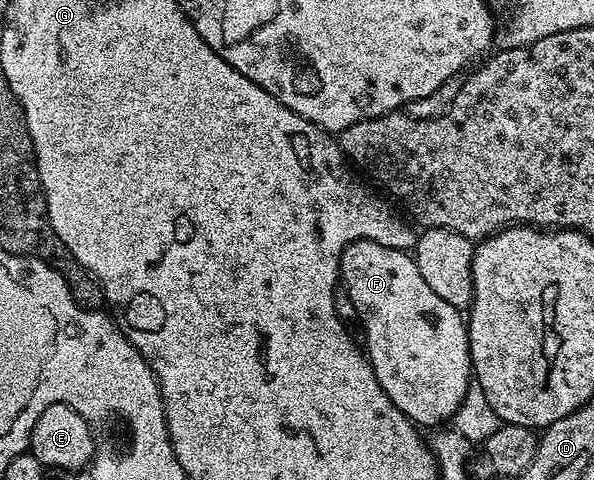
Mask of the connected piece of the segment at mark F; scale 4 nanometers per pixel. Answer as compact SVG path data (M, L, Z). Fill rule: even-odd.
M379 240L350 242L341 252L339 280L358 310L359 328L365 331L363 348L387 398L391 398L391 402L403 410L407 419L418 426L441 426L452 421L471 387L466 317L458 308L451 306L451 302L443 302L443 298L439 298L439 294L427 286L423 274L419 274L417 261L408 251L392 248L390 244L382 244Z

